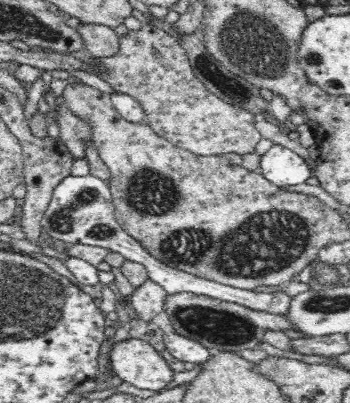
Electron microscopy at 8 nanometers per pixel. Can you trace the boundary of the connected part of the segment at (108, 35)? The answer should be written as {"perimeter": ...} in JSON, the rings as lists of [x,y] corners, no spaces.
{"perimeter":[[[85,24],[75,30],[78,31],[85,42],[85,55],[101,59],[118,54],[120,37],[117,36],[113,29],[99,24]]]}

